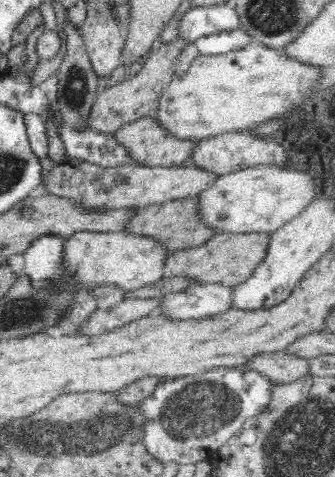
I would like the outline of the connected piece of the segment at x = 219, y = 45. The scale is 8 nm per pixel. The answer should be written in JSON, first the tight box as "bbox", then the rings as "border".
{"bbox":[194,28,253,57],"border":[[[241,28],[233,31],[233,33],[211,35],[211,37],[203,37],[203,39],[194,41],[199,55],[207,57],[219,56],[231,51],[239,51],[245,49],[247,45],[251,45],[251,43],[253,43],[251,34]]]}

